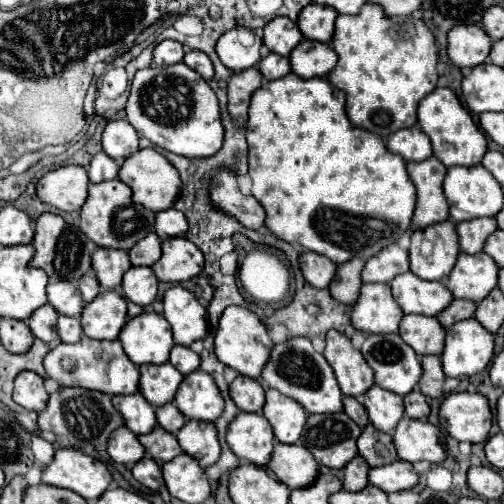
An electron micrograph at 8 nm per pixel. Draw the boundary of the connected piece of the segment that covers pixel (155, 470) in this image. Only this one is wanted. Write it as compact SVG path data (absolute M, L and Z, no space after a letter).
M144 456L140 462L134 464L132 476L134 476L142 486L146 486L146 488L150 488L150 490L154 490L154 492L164 484L160 466L158 466L158 462L154 462L150 456Z

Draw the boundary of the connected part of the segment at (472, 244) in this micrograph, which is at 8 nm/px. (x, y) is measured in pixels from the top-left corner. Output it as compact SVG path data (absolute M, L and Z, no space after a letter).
M474 218L456 224L460 250L466 254L478 254L486 242L486 238L496 230L494 218Z

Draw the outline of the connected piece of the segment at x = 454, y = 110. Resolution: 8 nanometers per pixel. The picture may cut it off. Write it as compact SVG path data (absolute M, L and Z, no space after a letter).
M434 88L420 104L418 104L418 124L428 134L432 142L434 156L450 166L476 166L480 164L486 152L486 138L480 128L474 124L470 112L460 104L456 94L450 88Z

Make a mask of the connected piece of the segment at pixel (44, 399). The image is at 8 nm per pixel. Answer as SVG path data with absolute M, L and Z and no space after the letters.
M20 372L14 380L14 402L26 410L40 412L48 404L48 392L44 390L42 378L36 372Z

